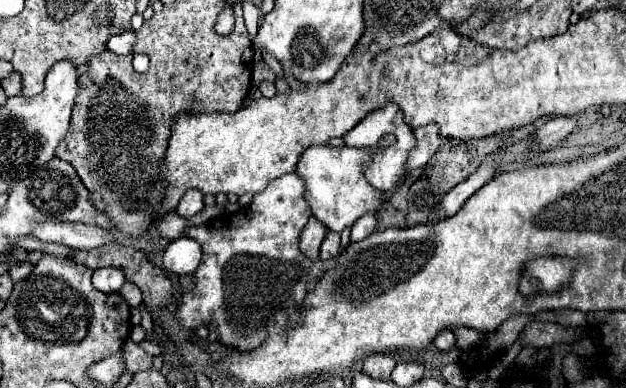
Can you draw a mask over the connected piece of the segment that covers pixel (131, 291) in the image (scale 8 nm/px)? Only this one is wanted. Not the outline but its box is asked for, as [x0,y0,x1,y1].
[119,282,141,308]

